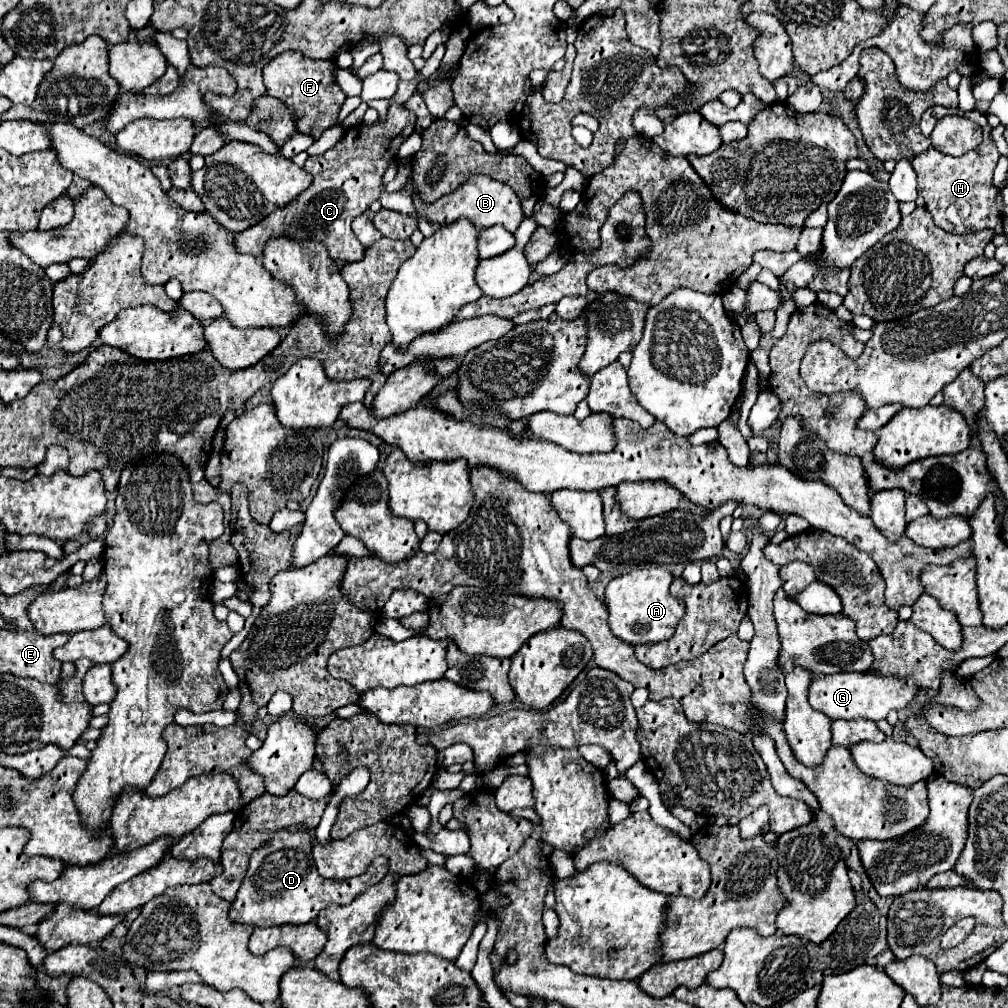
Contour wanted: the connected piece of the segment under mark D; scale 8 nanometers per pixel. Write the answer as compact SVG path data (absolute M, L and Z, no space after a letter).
M278 830L272 842L252 854L248 874L238 890L236 902L230 908L230 918L252 926L280 926L280 924L308 924L316 920L318 912L330 904L348 904L360 892L378 884L388 874L388 860L376 858L368 870L348 880L322 880L312 858L312 842L306 832Z

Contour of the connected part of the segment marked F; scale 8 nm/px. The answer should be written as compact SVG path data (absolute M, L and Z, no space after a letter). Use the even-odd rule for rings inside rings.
M284 52L264 66L264 84L268 94L282 100L288 108L294 108L298 132L308 134L314 140L318 140L326 128L338 124L338 112L346 100L346 94L336 82L334 70L336 64L332 60L312 60L302 52ZM304 120L306 124L302 124Z

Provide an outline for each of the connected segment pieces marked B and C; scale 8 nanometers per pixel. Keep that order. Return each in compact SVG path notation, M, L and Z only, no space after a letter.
M472 176L472 180L468 180L466 184L456 188L456 192L438 198L434 204L420 204L420 198L414 194L414 204L416 204L418 216L422 216L430 222L438 222L438 224L450 224L464 216L464 218L472 220L472 224L476 224L480 230L500 224L500 226L508 228L510 232L516 232L516 228L524 220L524 212L522 212L522 206L520 206L520 200L518 200L514 188L510 188L504 182L496 182L488 176Z
M390 104L386 120L374 124L358 124L342 136L338 144L320 156L310 156L304 170L314 176L314 182L296 200L278 208L260 224L236 234L236 250L244 254L262 254L270 238L288 236L294 240L322 242L334 260L356 262L364 256L364 246L354 236L350 224L356 216L364 214L368 206L382 194L382 176L396 160L400 144L416 130L416 116L402 104Z

